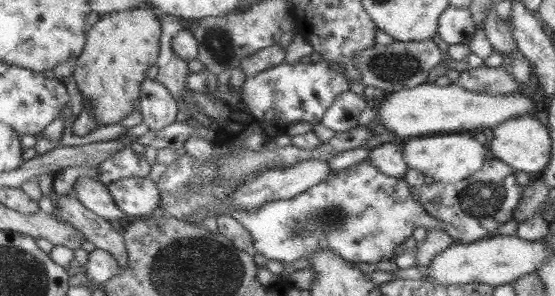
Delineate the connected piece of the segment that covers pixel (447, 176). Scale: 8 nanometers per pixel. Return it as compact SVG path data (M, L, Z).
M449 133L429 136L417 136L410 138L404 144L405 157L410 167L415 167L433 177L436 181L448 184L459 183L469 179L475 172L479 172L481 167L492 158L493 155L485 149L474 137L474 133Z

